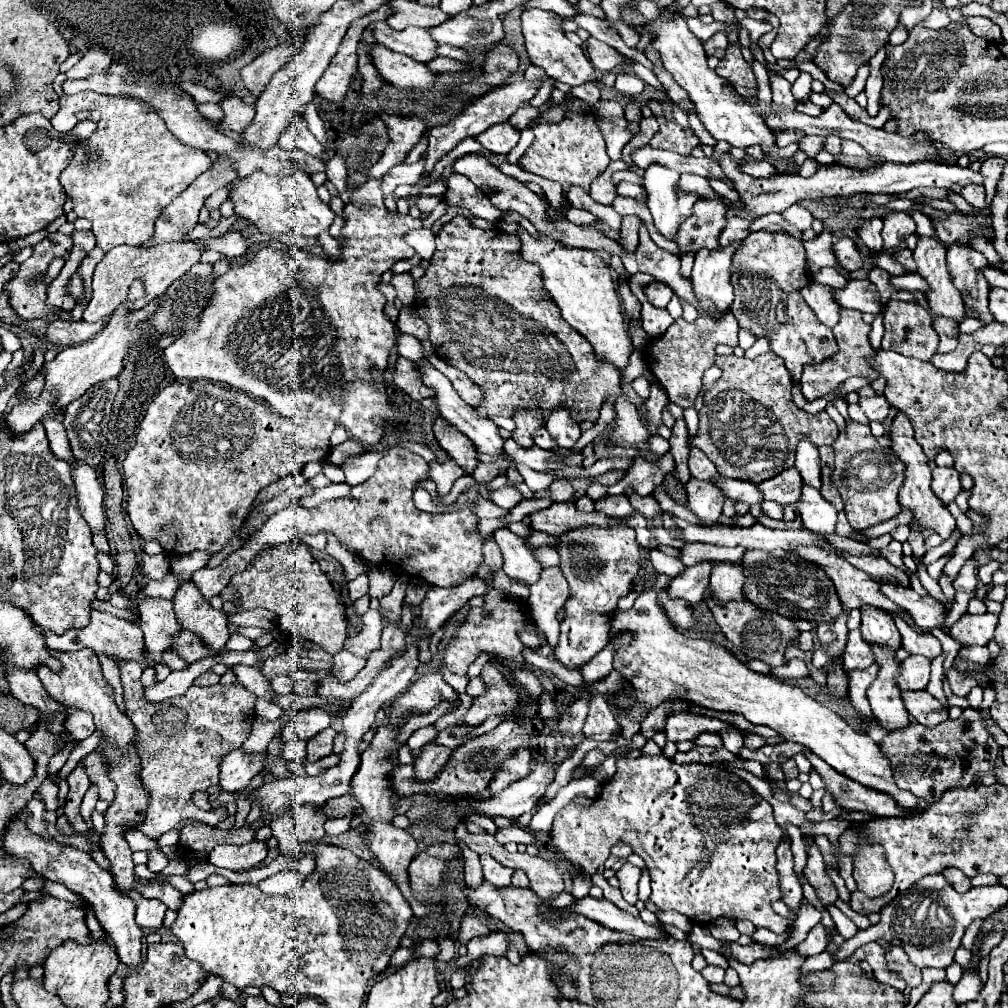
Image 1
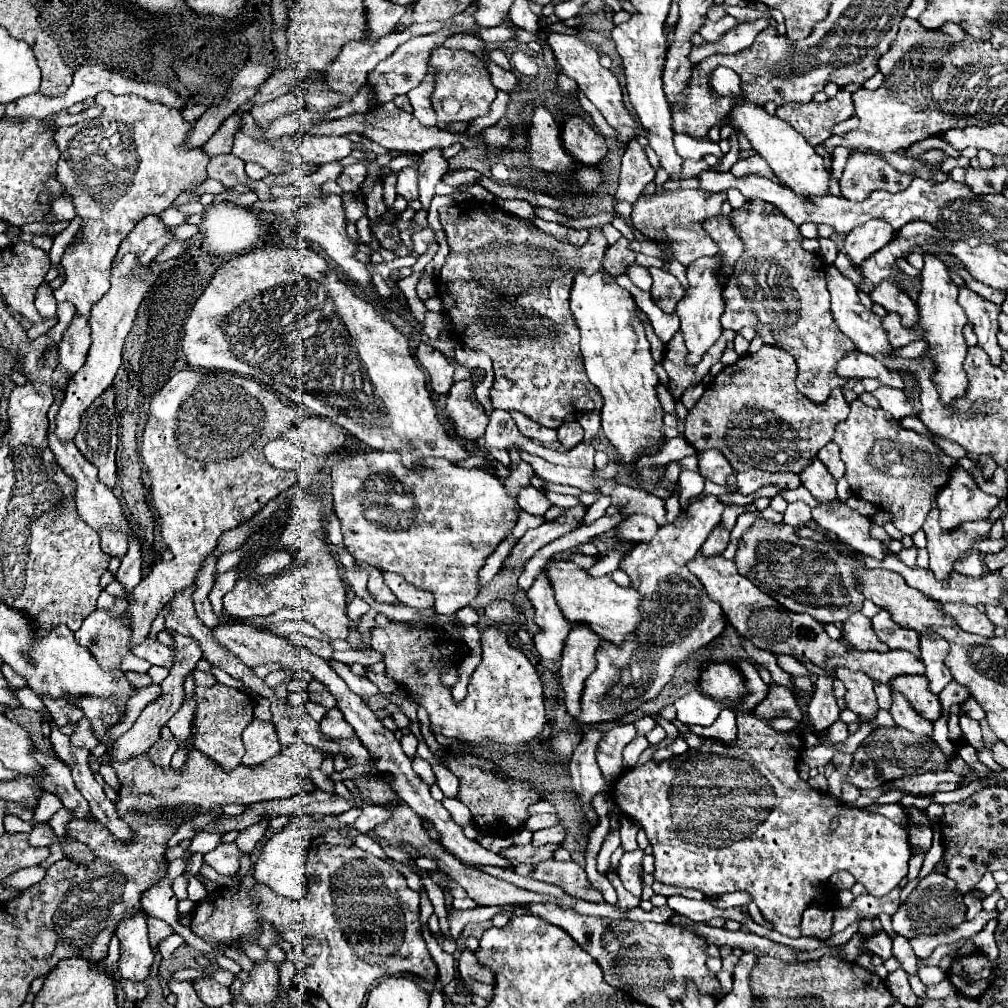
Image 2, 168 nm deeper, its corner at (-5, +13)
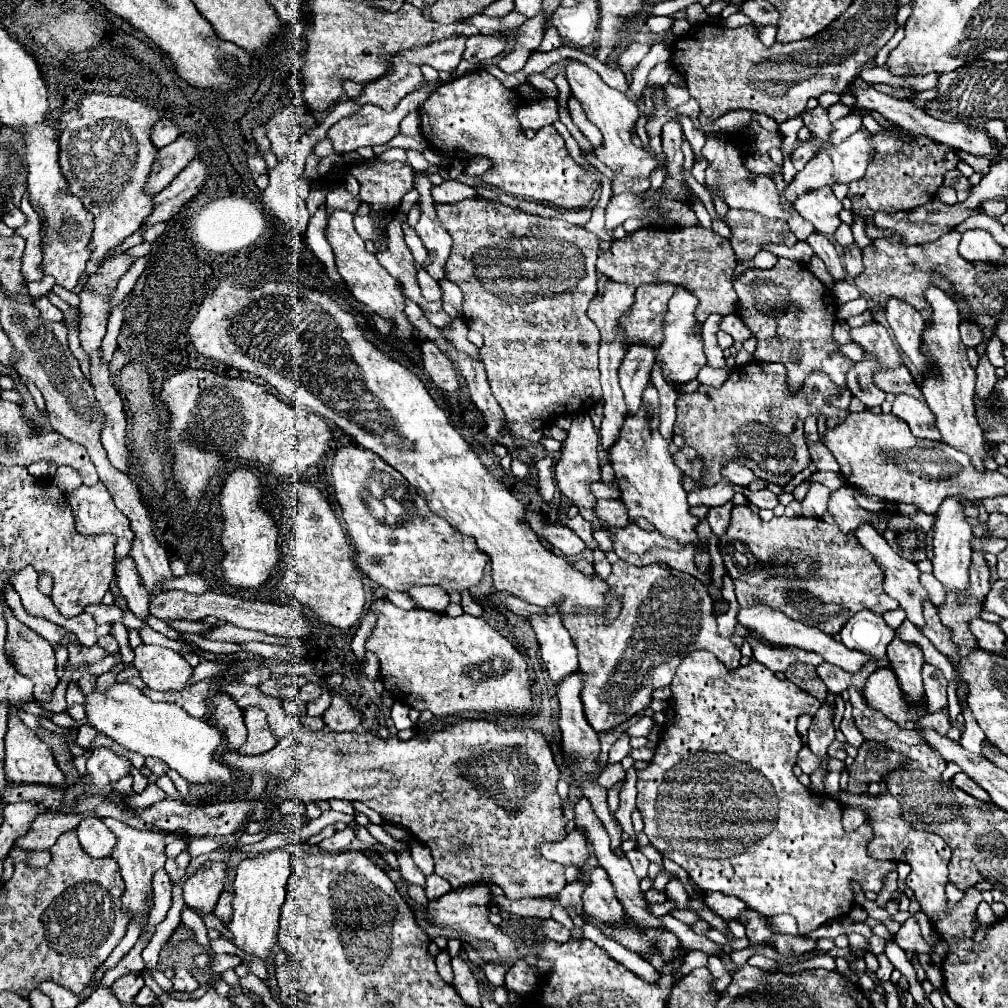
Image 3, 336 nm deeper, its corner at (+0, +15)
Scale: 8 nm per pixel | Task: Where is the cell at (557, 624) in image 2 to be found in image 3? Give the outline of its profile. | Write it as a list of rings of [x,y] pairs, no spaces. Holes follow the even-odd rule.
[[[556,611],[532,613],[528,615],[532,629],[536,633],[540,655],[546,663],[550,679],[554,685],[560,683],[568,673],[578,671],[578,653],[572,645],[568,631],[562,625],[562,615]]]

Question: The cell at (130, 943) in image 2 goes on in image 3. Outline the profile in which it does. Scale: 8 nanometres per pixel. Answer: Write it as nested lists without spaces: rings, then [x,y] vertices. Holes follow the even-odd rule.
[[[130,971],[114,981],[112,993],[118,997],[120,1003],[132,1003],[134,995],[144,987],[144,979],[138,971]]]

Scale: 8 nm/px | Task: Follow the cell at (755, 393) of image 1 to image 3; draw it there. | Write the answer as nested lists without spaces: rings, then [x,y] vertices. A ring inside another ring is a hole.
[[[750,361],[734,367],[720,387],[704,389],[704,385],[700,385],[694,393],[680,395],[676,401],[678,417],[674,433],[684,437],[688,445],[708,461],[708,481],[704,481],[704,485],[718,483],[722,477],[720,471],[728,463],[740,463],[754,471],[756,477],[784,485],[810,463],[802,433],[804,419],[818,419],[820,415],[826,419],[844,419],[850,413],[850,399],[850,389],[832,385],[824,373],[812,373],[810,379],[804,381],[802,391],[790,393],[784,363]]]

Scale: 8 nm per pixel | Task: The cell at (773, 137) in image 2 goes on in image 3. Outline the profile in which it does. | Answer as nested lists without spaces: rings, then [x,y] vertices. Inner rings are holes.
[[[828,185],[798,195],[794,201],[794,209],[806,221],[810,221],[818,233],[832,235],[840,225],[838,213],[842,209],[842,203],[834,197],[832,187]]]

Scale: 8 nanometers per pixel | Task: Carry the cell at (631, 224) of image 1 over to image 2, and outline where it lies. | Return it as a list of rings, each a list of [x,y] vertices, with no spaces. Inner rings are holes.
[[[621,239],[607,249],[605,259],[603,259],[603,271],[611,279],[617,279],[619,275],[627,275],[633,263],[635,263],[635,253],[629,249],[629,241]]]

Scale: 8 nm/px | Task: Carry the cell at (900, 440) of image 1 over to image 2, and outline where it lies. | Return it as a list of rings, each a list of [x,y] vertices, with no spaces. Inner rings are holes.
[[[937,507],[931,509],[923,523],[923,531],[927,535],[927,549],[929,549],[929,569],[935,573],[935,577],[947,585],[949,573],[955,571],[955,563],[969,555],[973,549],[973,539],[987,539],[989,531],[993,527],[993,521],[979,521],[979,523],[965,523],[961,531],[943,533],[939,527],[939,515]]]

